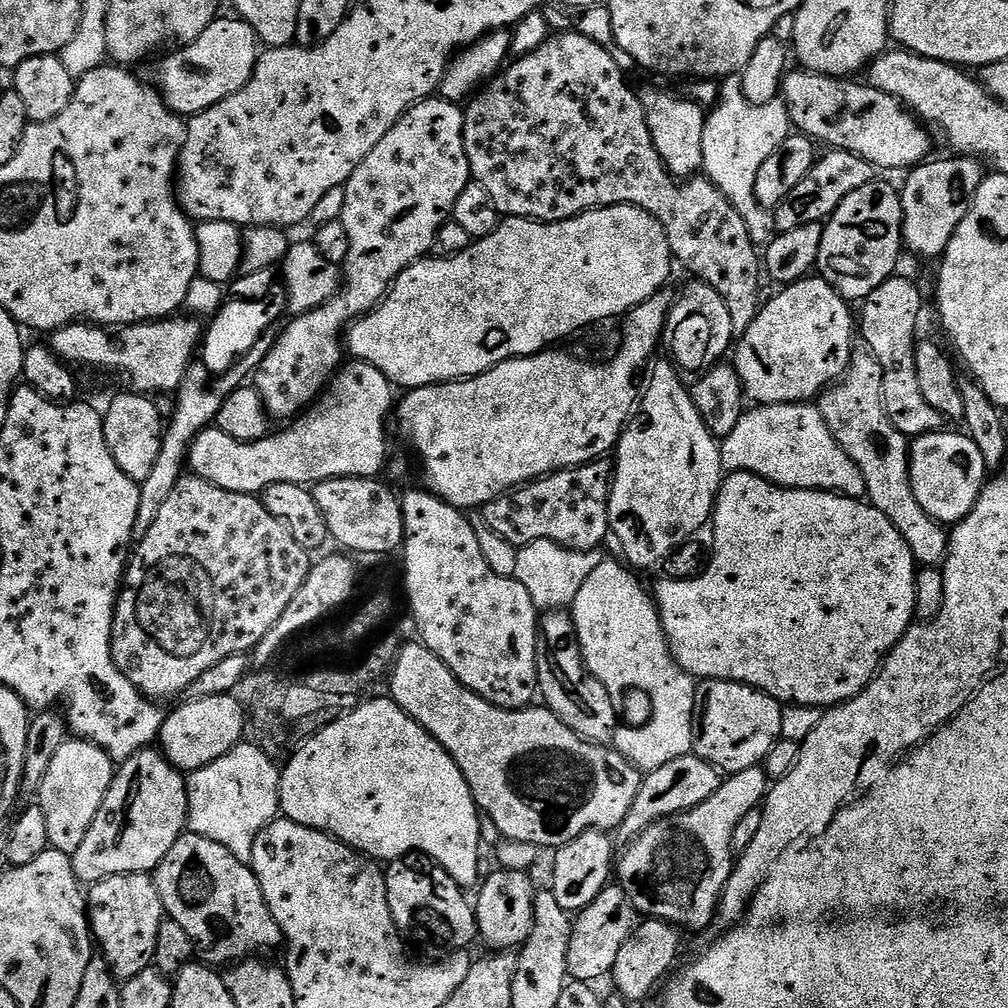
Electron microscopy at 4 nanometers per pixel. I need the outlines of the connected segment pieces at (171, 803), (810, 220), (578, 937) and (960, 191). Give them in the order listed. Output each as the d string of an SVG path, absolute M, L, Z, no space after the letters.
M149 746L135 752L129 760L123 761L115 769L112 785L86 834L82 846L71 853L72 865L81 885L91 886L106 878L122 874L155 873L156 867L170 854L170 848L184 835L188 826L188 781L185 773L164 756L163 751Z
M828 150L813 164L810 174L782 198L782 202L774 209L774 228L777 233L798 230L798 226L810 226L827 221L828 217L838 210L842 198L846 194L854 194L861 186L866 186L874 178L873 165L867 164L860 156L852 152Z
M609 886L603 888L572 922L572 933L570 934L570 950L568 951L568 974L572 980L585 982L597 982L611 973L614 966L614 958L618 958L618 950L636 931L638 913L636 907L630 902L623 888Z
M949 155L949 160L929 158L907 173L904 188L899 189L904 215L904 243L916 256L943 257L958 222L966 218L974 194L986 175L986 168L975 156Z

